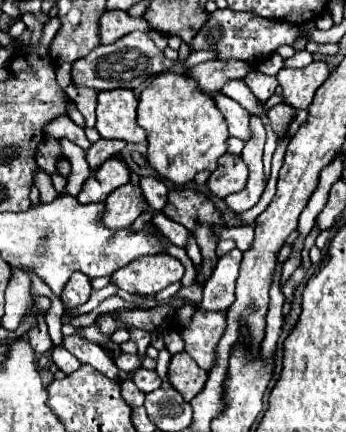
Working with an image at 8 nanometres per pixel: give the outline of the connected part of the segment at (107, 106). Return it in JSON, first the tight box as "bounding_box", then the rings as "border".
{"bounding_box":[97,89,145,141],"border":[[[127,89],[99,91],[97,95],[97,131],[103,139],[145,141],[145,129],[137,125],[137,97]]]}

